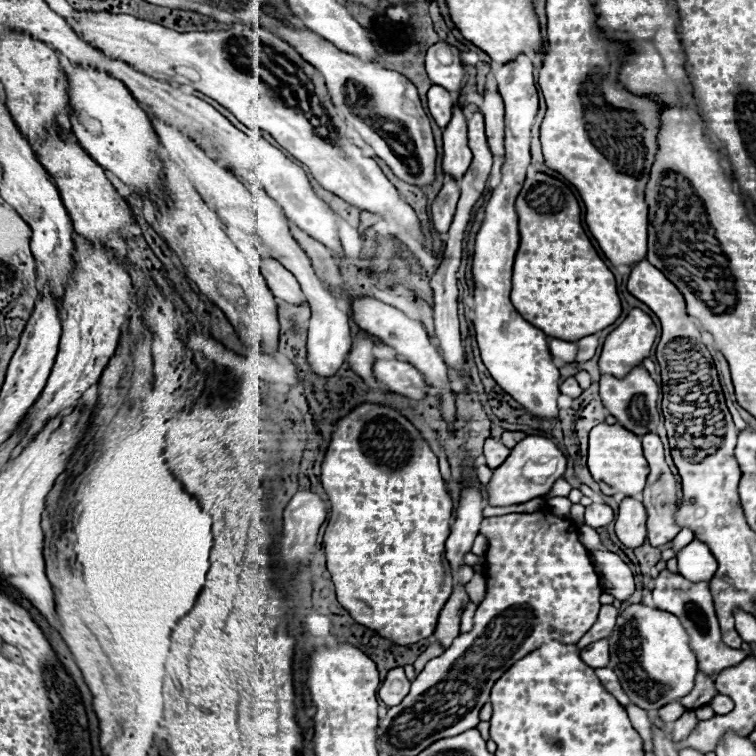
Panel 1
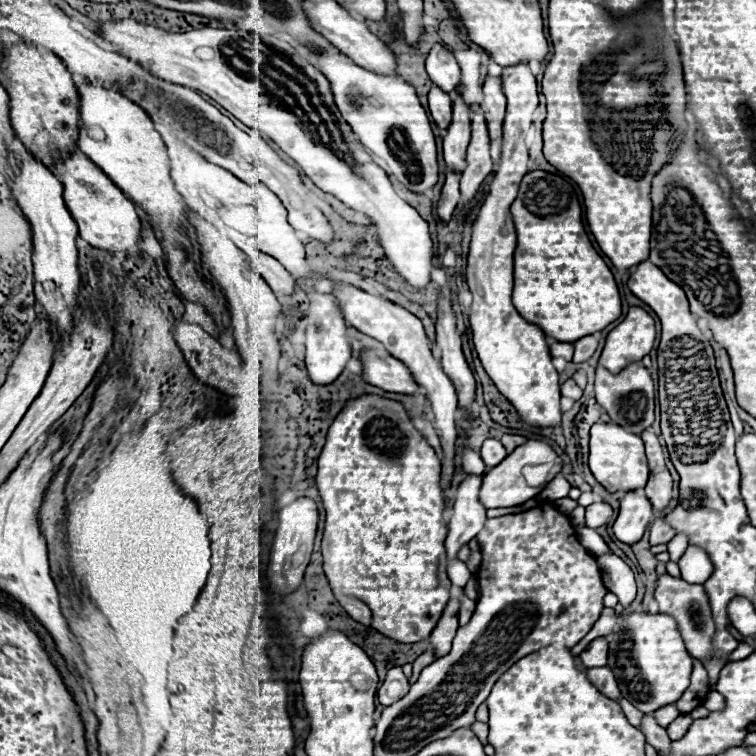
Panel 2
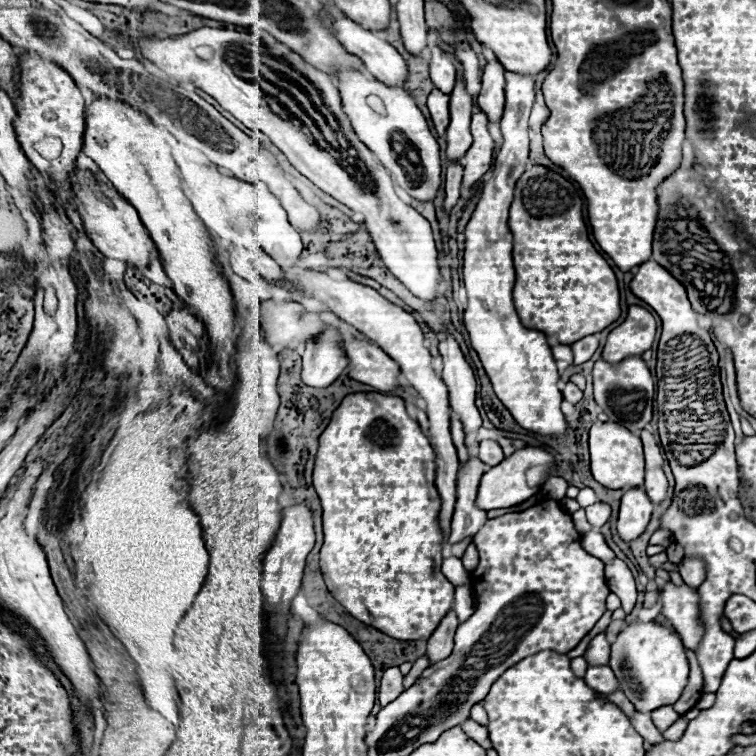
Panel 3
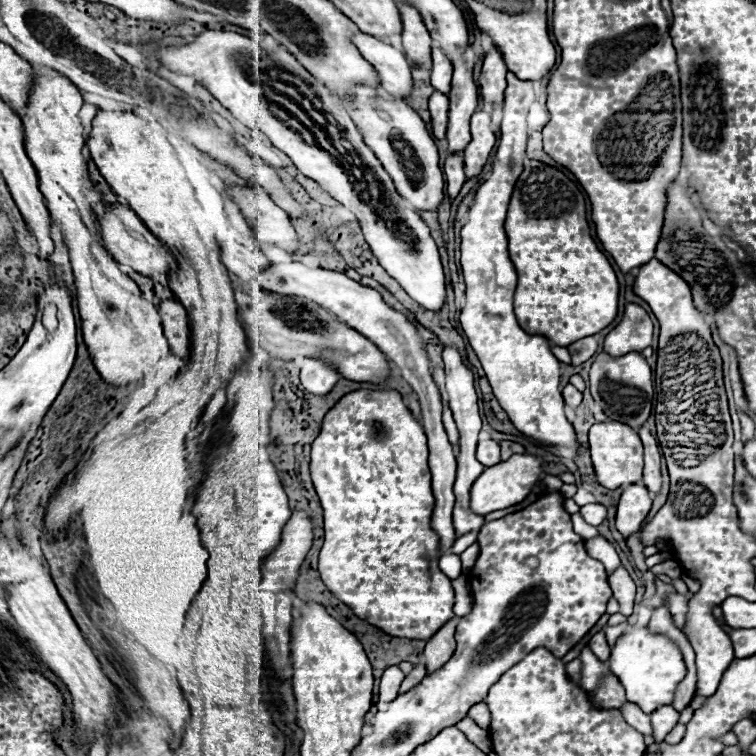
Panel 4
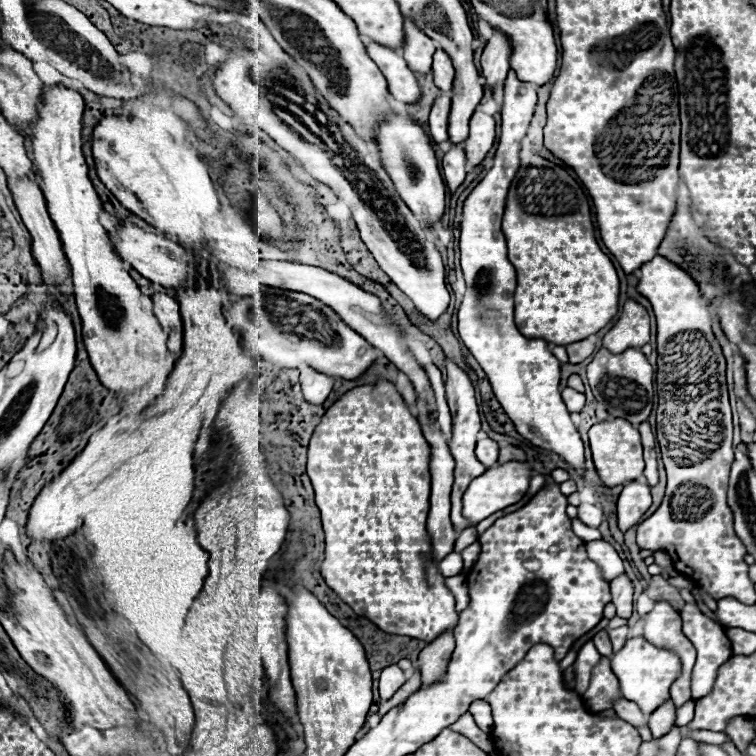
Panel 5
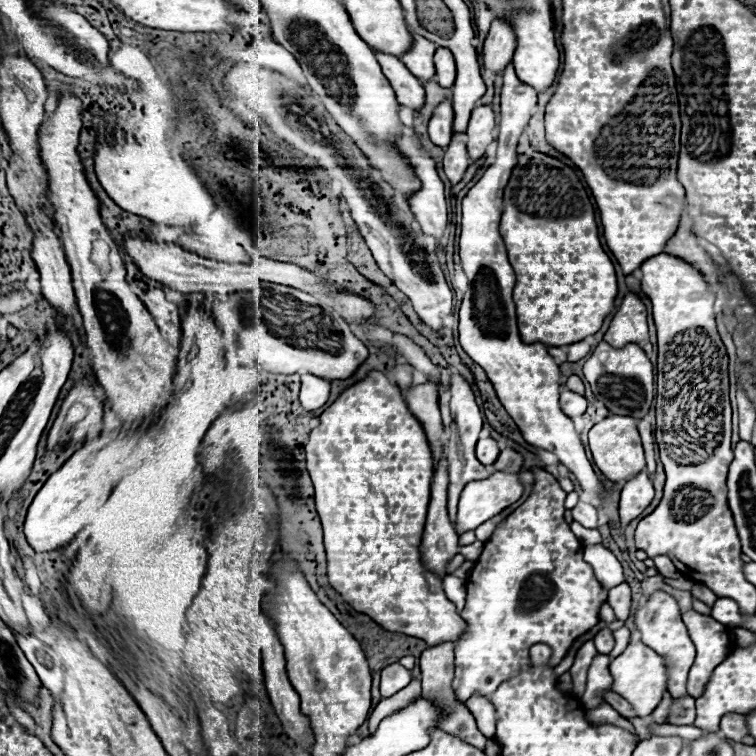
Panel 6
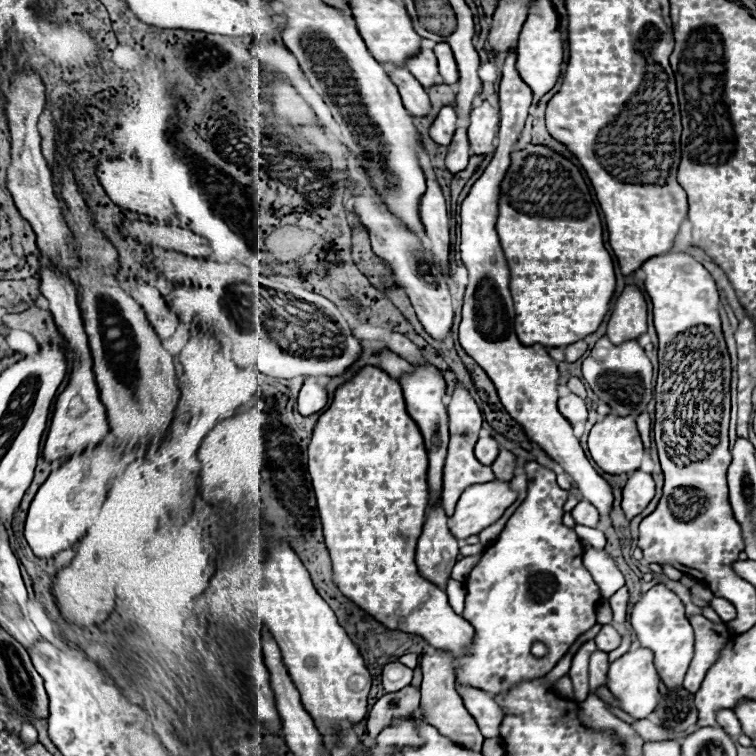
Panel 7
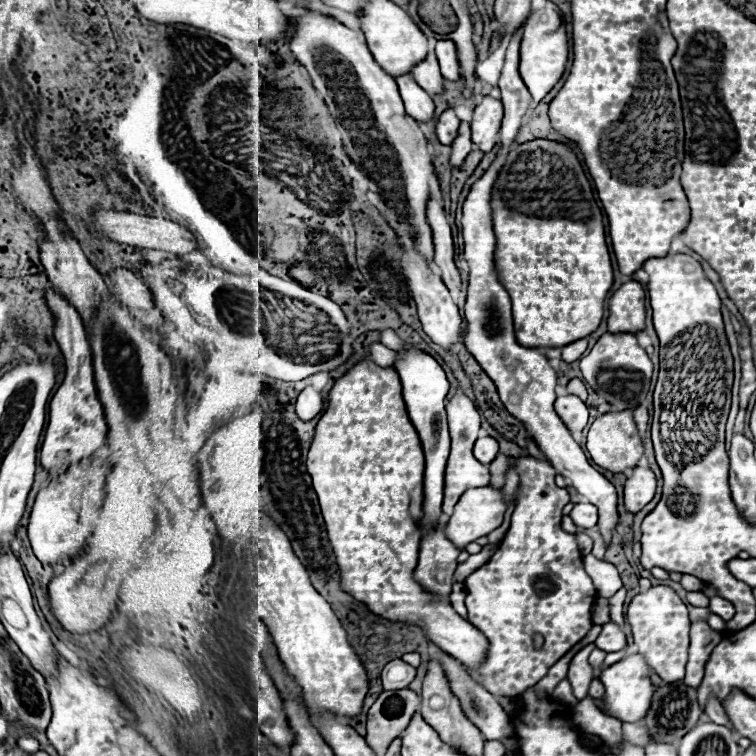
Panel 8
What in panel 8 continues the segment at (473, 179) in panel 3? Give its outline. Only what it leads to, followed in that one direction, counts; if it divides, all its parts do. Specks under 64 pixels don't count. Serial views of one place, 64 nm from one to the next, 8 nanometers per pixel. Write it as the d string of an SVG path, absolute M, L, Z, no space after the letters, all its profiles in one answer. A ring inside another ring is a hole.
M484 96L482 104L474 108L472 120L470 120L470 134L472 142L482 150L490 152L494 148L494 138L500 132L500 122L502 122L502 104L500 100L494 100L490 96Z

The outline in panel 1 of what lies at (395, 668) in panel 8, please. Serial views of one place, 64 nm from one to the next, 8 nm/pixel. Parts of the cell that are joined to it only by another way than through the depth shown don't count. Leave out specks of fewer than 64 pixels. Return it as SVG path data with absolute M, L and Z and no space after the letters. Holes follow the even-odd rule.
M392 668L384 680L384 684L378 690L378 696L382 698L382 702L386 706L394 706L400 704L402 698L406 696L406 692L410 690L410 680L404 676L404 668Z

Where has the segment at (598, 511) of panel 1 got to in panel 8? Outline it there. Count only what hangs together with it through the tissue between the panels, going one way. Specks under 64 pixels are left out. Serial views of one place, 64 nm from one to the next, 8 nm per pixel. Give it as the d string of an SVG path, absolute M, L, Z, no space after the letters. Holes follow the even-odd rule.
M578 502L578 504L574 504L574 508L570 512L570 518L574 520L574 524L578 528L594 528L596 520L598 520L598 512L592 504Z

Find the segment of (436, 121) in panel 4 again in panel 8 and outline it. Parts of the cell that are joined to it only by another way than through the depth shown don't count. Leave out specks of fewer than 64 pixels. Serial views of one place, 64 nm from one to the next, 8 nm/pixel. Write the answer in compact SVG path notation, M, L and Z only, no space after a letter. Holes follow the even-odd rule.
M448 108L446 112L440 114L438 122L436 122L436 136L438 140L444 144L444 146L450 146L458 134L458 126L460 126L460 120L454 116L454 110Z

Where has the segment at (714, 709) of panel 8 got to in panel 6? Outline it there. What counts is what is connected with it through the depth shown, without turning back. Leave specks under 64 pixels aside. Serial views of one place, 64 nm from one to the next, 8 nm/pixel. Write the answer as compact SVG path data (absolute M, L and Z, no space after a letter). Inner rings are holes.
M726 714L720 722L720 732L722 736L734 740L734 742L742 742L744 736L748 736L748 726L742 714Z

